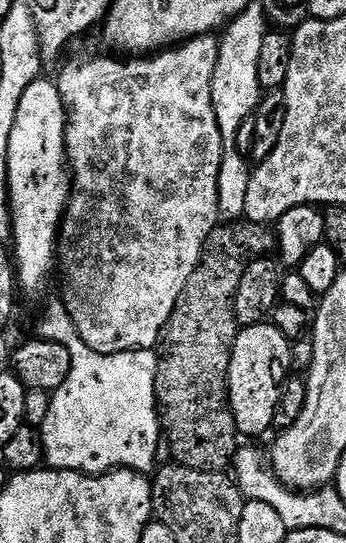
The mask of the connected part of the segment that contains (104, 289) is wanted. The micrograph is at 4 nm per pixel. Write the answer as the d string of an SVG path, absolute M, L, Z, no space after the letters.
M213 35L204 37L191 37L187 41L181 42L180 45L174 45L164 51L158 51L152 55L133 55L128 59L117 57L89 57L86 61L77 61L74 65L69 65L62 71L58 77L55 77L55 84L61 102L65 108L65 159L67 162L68 172L71 174L71 192L69 194L69 204L65 206L65 215L61 218L61 227L57 238L57 248L55 250L55 265L61 269L61 297L65 309L69 313L71 323L75 323L75 327L79 331L79 335L83 339L83 343L87 343L87 347L91 347L100 353L131 353L134 349L153 349L161 340L161 330L164 329L167 319L175 311L175 303L179 299L179 295L183 295L183 287L187 287L187 279L191 279L191 271L195 271L195 267L201 258L201 252L205 246L205 240L211 235L213 228L219 224L219 167L221 166L221 156L223 155L223 143L221 142L221 132L219 131L219 123L215 115L215 107L213 106L213 76L215 75L215 63L217 62L217 46L218 38Z

